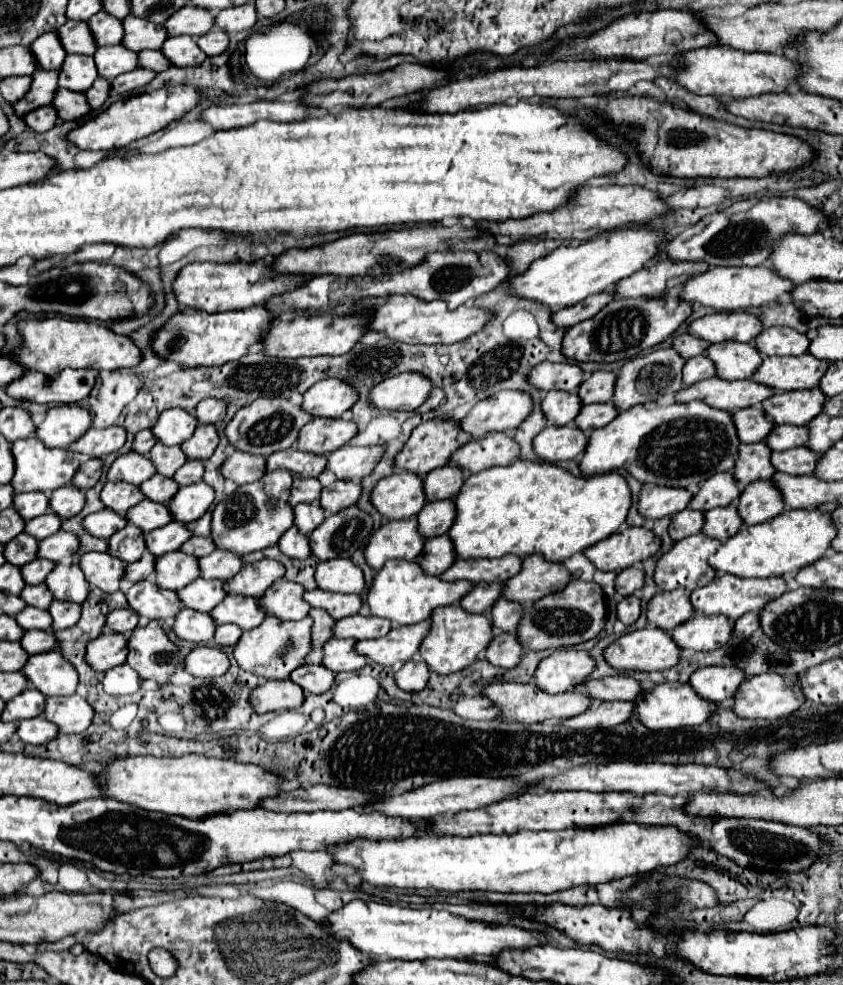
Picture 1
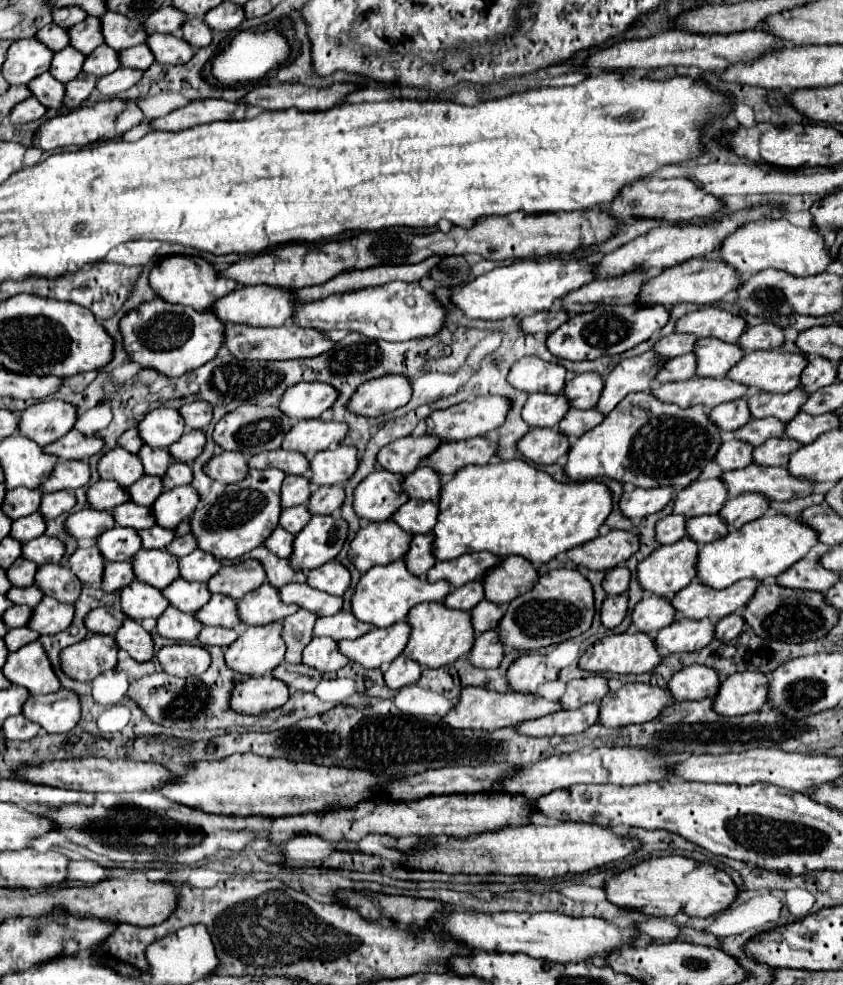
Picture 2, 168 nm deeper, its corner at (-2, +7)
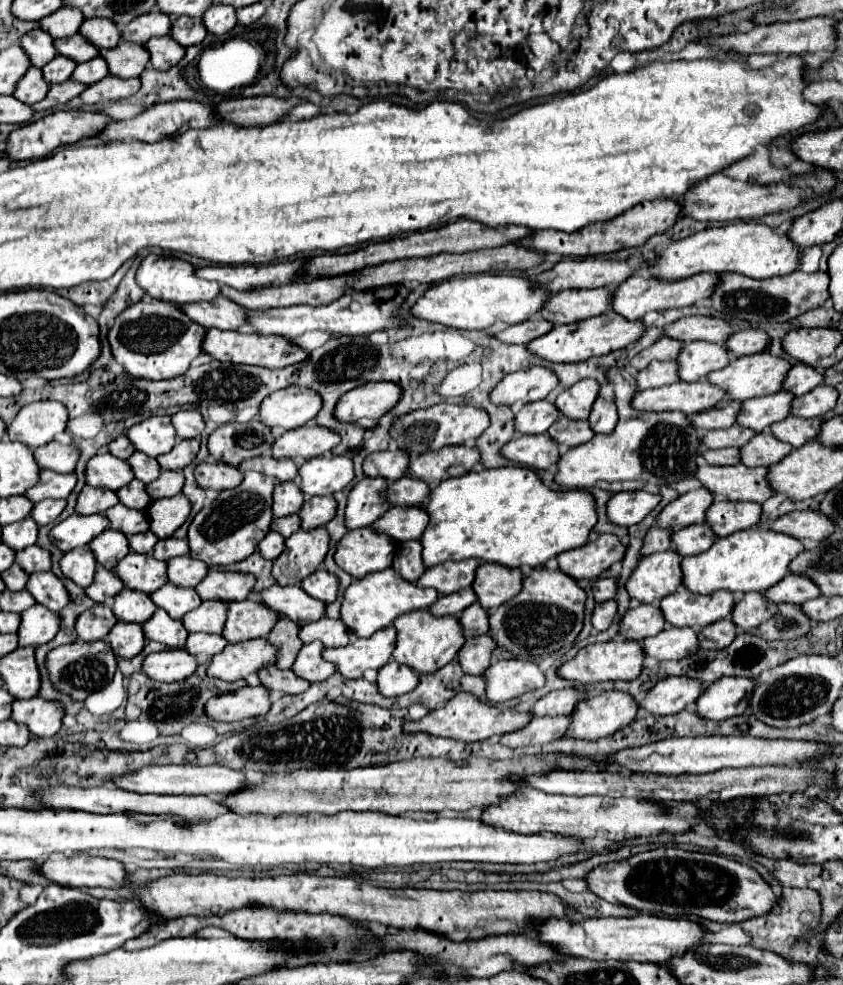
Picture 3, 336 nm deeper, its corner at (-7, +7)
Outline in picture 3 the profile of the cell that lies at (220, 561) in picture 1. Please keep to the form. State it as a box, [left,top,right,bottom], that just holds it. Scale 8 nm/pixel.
[167,556,209,588]

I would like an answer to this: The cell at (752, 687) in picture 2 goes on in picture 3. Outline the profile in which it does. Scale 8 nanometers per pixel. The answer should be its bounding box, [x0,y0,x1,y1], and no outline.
[695,678,753,722]

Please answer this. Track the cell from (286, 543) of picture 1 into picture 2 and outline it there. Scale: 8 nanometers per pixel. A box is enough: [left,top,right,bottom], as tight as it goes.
[264,526,294,558]

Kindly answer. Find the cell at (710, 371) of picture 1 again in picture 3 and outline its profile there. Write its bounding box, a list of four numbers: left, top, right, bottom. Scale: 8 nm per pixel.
[637,362,677,390]

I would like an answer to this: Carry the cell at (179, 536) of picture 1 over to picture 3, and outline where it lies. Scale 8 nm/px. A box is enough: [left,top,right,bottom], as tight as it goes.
[129,532,157,554]

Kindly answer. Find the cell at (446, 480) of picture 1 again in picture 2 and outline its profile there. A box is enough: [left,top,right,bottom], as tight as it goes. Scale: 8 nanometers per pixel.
[402,466,440,500]

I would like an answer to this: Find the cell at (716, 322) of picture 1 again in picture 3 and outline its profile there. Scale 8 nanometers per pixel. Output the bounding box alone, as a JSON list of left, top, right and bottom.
[663,316,731,342]

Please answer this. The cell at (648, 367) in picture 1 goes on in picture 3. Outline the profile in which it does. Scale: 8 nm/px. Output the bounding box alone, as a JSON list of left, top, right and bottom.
[589,396,617,434]

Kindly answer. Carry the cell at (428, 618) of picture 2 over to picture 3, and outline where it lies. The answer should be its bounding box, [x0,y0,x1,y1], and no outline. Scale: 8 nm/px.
[393,610,465,674]

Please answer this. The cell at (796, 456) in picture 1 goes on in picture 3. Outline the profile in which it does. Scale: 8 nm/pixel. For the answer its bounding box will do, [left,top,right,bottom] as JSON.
[739,432,793,468]

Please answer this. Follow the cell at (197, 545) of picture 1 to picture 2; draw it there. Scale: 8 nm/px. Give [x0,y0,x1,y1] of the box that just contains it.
[166,534,198,558]

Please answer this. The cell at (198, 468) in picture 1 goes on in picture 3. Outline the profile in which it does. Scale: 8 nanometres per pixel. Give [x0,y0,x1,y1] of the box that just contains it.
[145,470,183,500]

